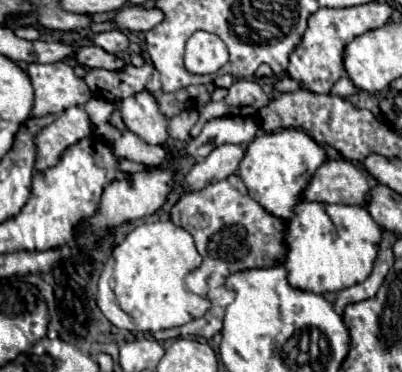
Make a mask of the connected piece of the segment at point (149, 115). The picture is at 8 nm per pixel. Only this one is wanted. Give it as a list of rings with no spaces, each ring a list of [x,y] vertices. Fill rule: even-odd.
[[[148,92],[120,100],[120,114],[130,132],[148,144],[164,144],[168,140],[166,116],[160,114],[156,100]]]

